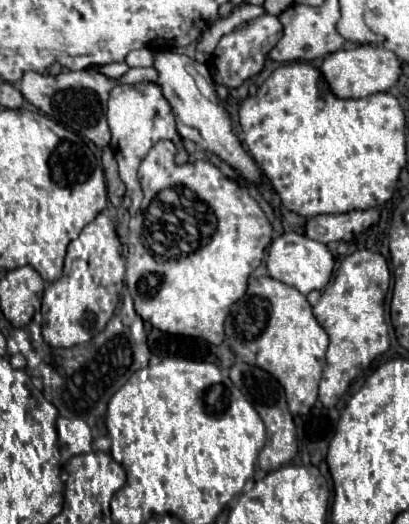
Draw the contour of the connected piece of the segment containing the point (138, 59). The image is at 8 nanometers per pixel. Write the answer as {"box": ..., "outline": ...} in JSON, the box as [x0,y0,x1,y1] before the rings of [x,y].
{"box":[125,48,155,68],"outline":[[[141,48],[141,50],[133,50],[127,54],[125,62],[133,68],[133,66],[153,66],[155,64],[155,52],[149,48]]]}

